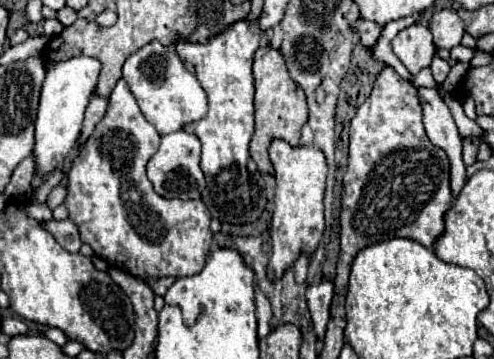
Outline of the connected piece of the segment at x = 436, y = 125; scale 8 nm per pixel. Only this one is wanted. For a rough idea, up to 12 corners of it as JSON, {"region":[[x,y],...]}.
{"region":[[437,87],[417,89],[423,125],[451,161],[453,195],[465,185],[461,137]]}

